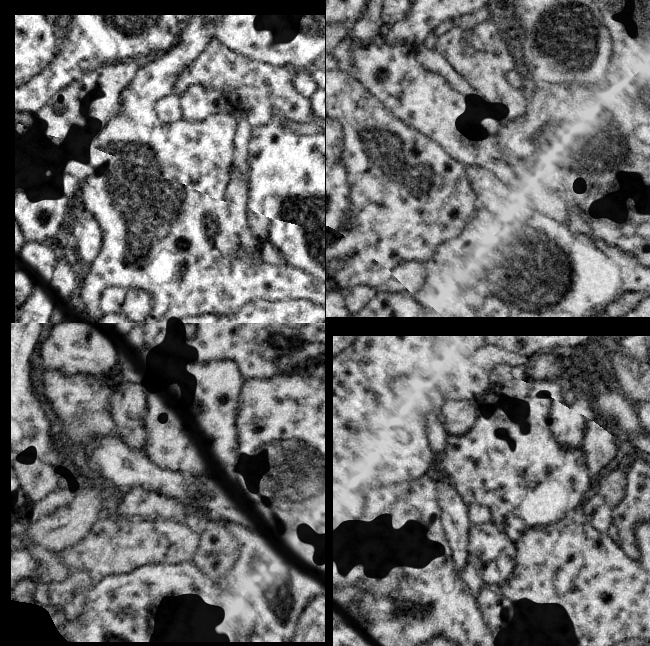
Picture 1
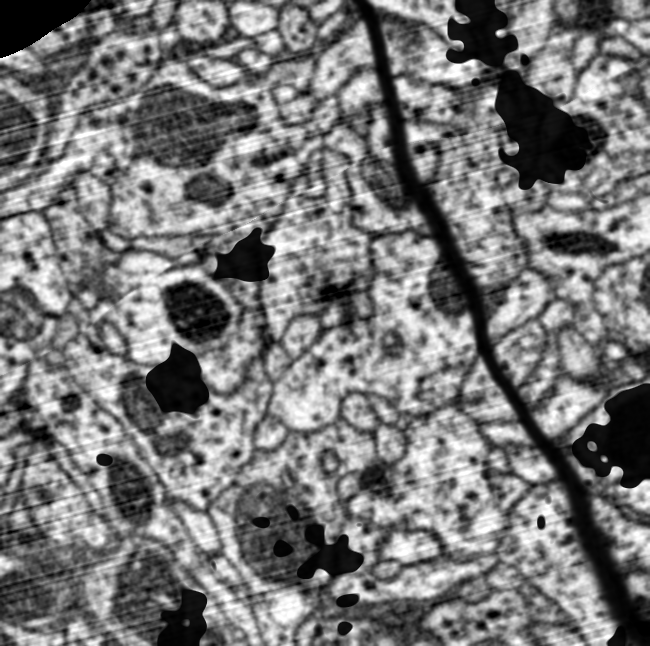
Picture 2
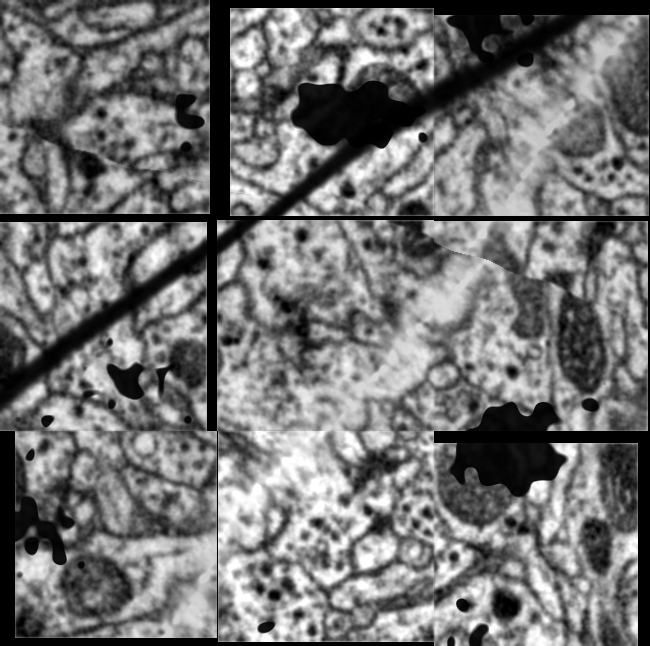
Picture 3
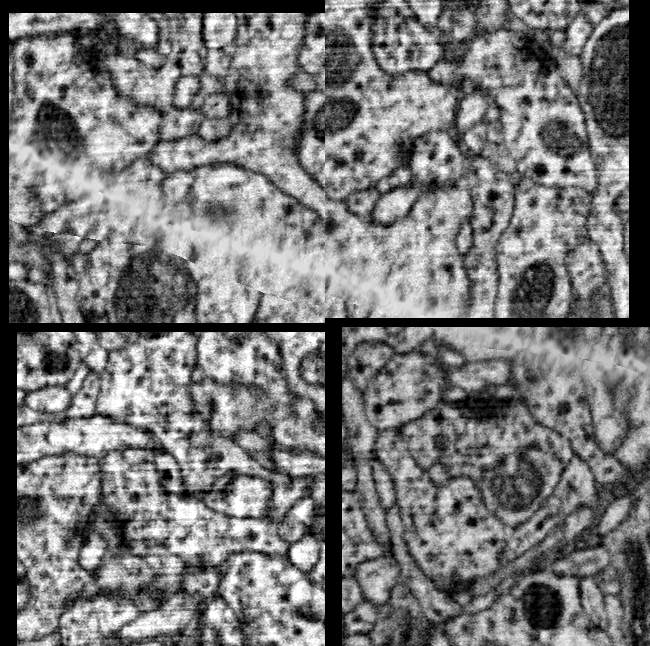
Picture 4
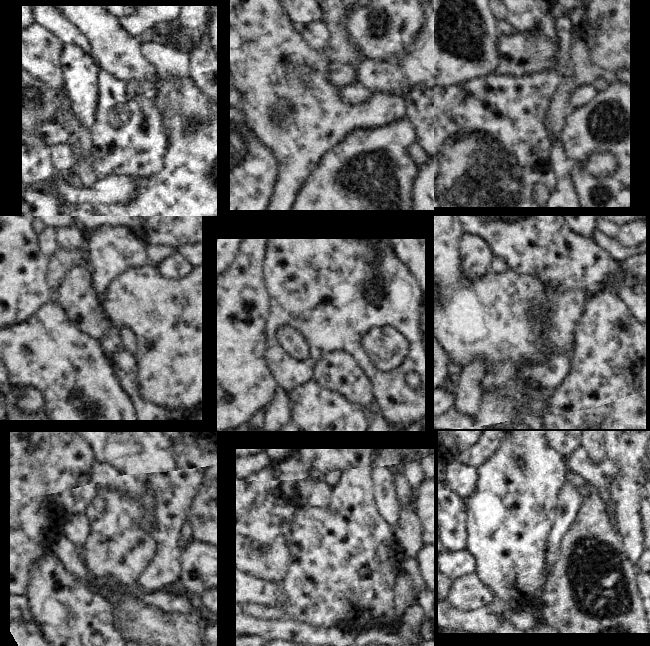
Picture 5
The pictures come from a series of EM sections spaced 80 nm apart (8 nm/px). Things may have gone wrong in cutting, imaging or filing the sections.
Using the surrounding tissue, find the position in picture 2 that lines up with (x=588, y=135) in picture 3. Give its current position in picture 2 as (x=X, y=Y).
(x=11, y=329)

